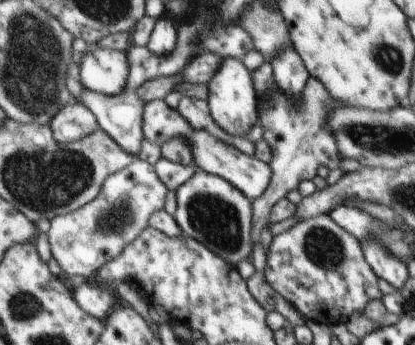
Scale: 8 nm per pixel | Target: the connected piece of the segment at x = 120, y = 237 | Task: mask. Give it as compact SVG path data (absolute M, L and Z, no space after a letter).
M136 157L128 167L108 176L100 193L90 203L79 207L76 211L56 216L50 221L47 235L54 259L66 275L82 275L90 282L105 263L121 256L128 245L150 227L150 216L164 208L168 191L166 185L158 178L154 166Z

